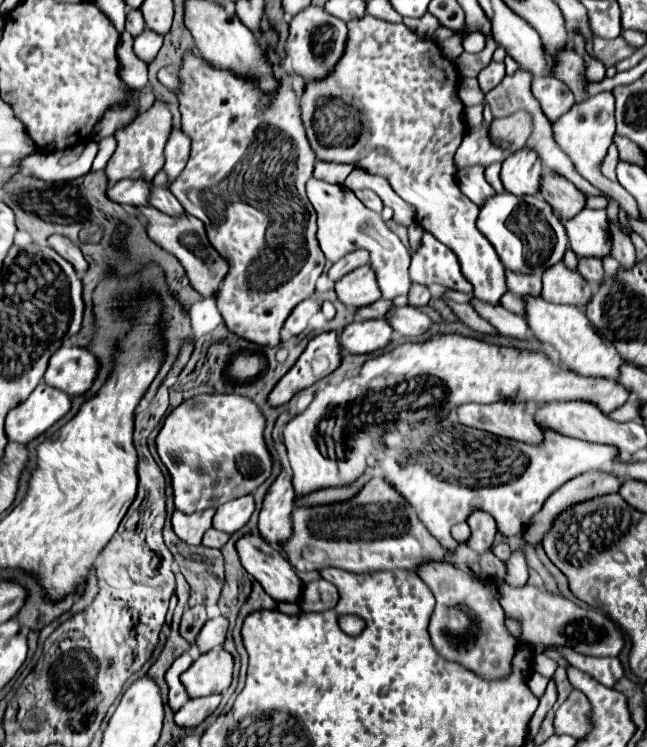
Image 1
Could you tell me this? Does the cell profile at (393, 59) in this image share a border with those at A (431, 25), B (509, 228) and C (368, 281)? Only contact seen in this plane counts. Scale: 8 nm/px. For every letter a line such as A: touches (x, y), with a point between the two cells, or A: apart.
A: touches (416, 32)
B: touches (488, 239)
C: apart

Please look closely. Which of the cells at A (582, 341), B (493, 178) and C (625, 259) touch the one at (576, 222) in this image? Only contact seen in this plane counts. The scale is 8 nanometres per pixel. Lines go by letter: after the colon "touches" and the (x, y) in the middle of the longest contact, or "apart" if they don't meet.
A: apart
B: apart
C: touches (610, 237)

